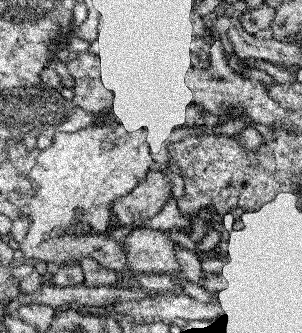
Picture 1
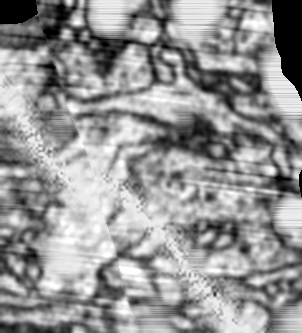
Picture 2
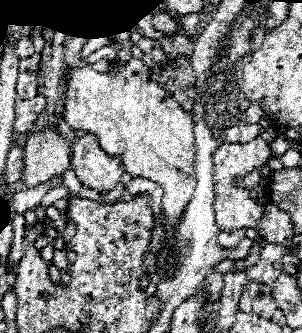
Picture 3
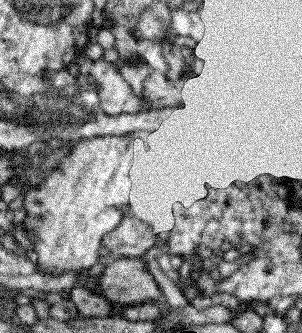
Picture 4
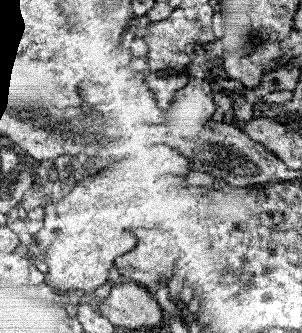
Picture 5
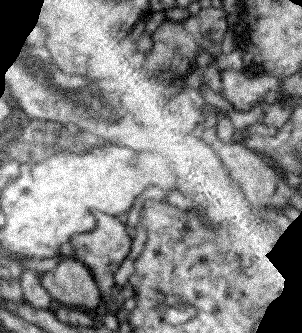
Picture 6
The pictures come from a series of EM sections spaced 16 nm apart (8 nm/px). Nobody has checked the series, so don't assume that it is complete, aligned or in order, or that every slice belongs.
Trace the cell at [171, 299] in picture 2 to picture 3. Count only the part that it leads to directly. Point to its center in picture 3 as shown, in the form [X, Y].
[25, 201]

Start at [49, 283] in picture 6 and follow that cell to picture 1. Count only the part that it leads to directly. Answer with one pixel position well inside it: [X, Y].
[152, 251]

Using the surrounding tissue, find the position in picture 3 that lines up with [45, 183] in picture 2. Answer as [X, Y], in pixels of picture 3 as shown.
[185, 87]

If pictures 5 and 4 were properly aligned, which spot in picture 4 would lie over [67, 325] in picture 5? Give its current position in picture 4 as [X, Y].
[64, 310]

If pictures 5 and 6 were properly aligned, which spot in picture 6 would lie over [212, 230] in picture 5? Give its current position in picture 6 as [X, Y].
[178, 255]

